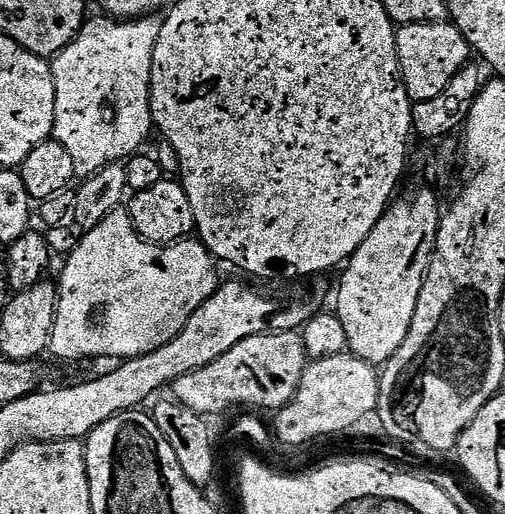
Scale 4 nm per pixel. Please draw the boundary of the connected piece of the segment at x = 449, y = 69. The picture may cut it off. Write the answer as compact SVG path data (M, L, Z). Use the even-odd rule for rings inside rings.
M450 21L426 22L412 26L399 26L395 43L399 49L399 73L407 86L407 95L412 103L433 100L449 88L449 80L468 65L473 51L465 36Z

